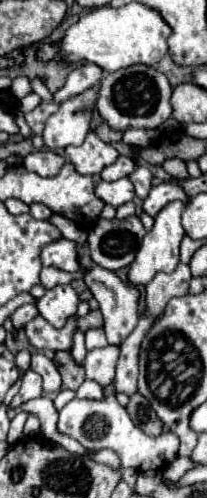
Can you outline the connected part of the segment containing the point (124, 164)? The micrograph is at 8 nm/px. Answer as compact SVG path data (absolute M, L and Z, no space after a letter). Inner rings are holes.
M119 156L111 166L107 166L107 168L101 172L101 178L103 178L103 180L107 180L107 182L113 182L113 180L119 180L119 178L129 176L135 168L137 168L135 158Z

